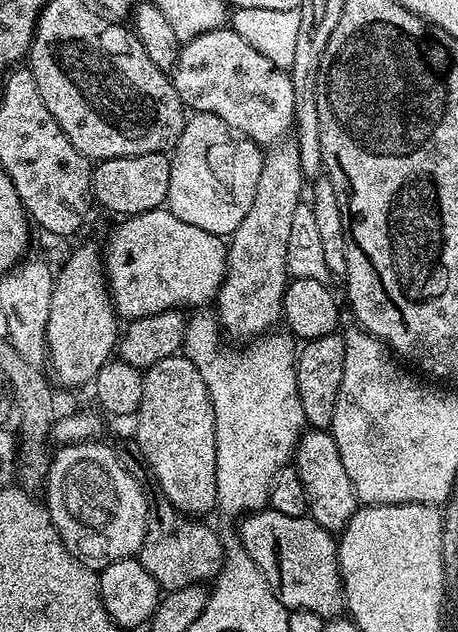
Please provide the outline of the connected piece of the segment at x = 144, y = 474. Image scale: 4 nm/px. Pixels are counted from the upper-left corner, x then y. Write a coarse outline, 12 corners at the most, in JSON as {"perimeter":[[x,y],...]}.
{"perimeter":[[136,439],[112,445],[144,486],[139,559],[162,590],[204,585],[225,545],[161,492]]}

